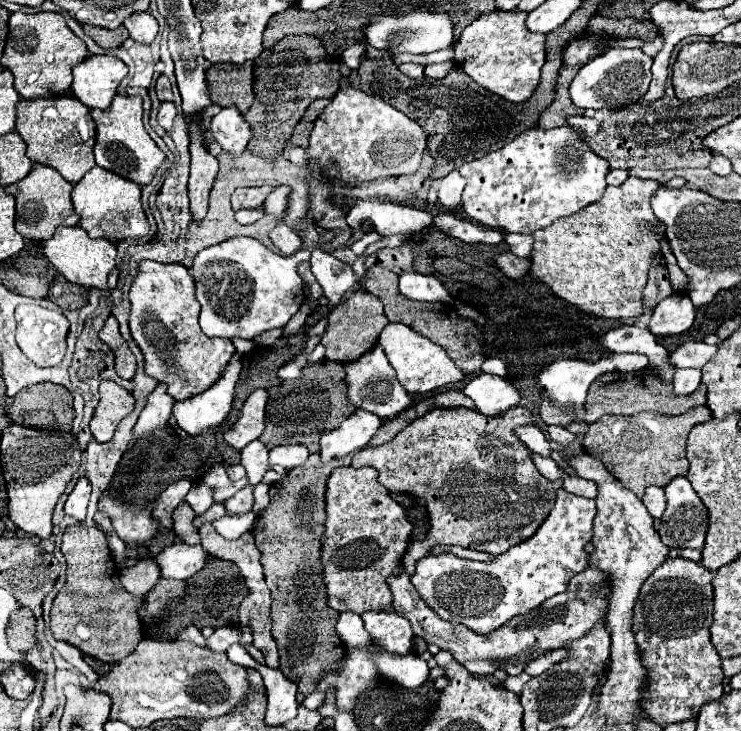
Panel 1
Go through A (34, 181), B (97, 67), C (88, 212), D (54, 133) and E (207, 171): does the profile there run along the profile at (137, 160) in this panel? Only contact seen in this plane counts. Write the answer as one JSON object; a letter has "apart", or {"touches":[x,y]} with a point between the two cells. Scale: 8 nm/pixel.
{"A":"apart","B":{"touches":[106,108]},"C":{"touches":[119,175]},"D":{"touches":[95,137]},"E":"apart"}

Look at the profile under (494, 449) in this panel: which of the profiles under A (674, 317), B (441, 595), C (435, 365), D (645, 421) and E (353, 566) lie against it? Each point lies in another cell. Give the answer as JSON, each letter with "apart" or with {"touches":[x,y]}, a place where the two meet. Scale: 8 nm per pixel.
{"A":"apart","B":{"touches":[537,527]},"C":"apart","D":"apart","E":{"touches":[376,475]}}

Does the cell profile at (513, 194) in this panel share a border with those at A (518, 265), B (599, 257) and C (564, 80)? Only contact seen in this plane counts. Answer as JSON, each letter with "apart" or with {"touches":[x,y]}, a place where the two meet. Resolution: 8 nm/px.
{"A":"apart","B":{"touches":[572,212]},"C":{"touches":[551,127]}}

